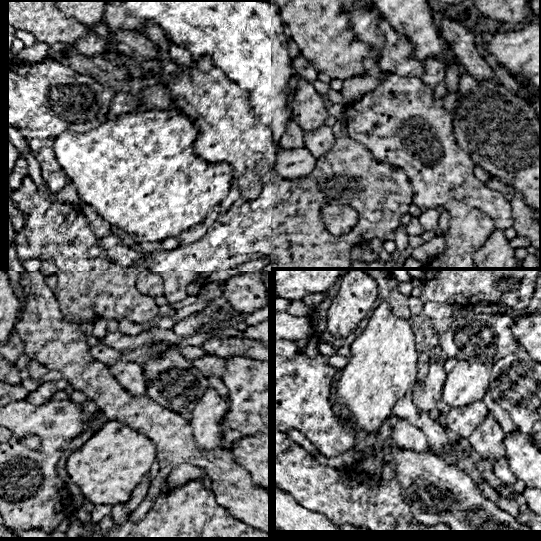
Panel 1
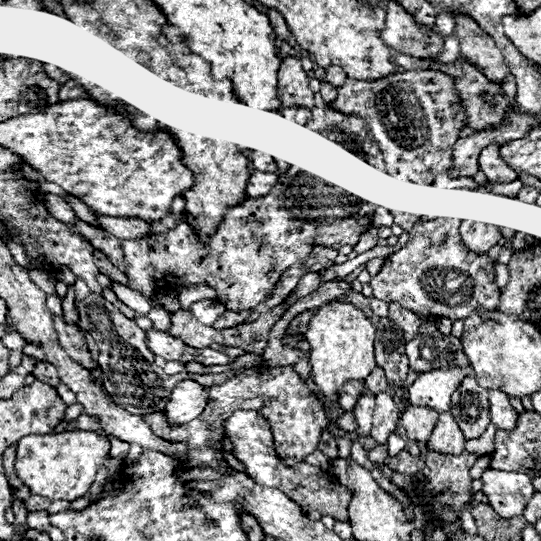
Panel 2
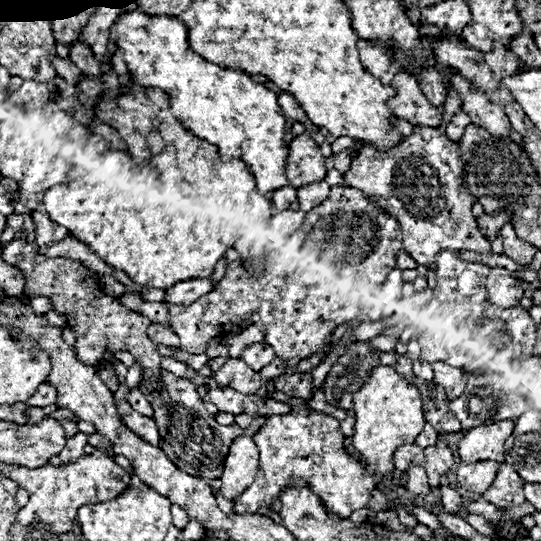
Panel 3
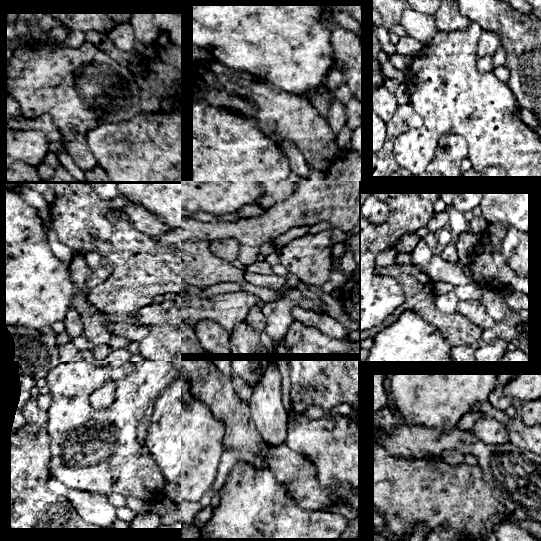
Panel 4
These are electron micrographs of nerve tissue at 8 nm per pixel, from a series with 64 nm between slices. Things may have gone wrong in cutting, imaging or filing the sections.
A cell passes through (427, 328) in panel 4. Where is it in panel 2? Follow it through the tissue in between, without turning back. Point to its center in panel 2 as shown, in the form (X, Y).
(344, 340)

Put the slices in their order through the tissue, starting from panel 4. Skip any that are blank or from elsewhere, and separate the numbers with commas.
4, 1, 3, 2

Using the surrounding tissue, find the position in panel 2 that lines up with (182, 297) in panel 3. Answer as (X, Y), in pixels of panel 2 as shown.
(128, 231)

